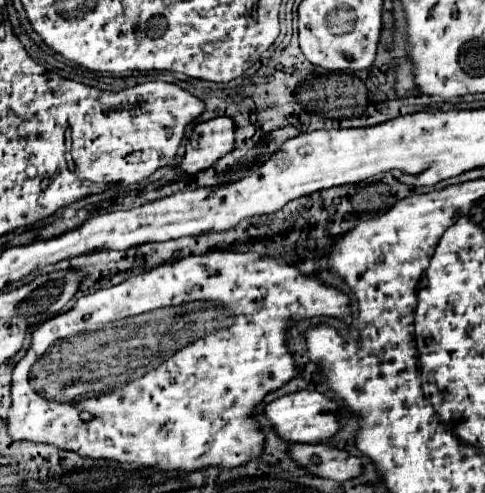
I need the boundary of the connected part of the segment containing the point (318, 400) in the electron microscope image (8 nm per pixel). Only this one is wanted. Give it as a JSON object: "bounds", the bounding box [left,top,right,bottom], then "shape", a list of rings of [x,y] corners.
{"bounds":[265,391,339,443],"shape":[[[297,391],[269,403],[265,407],[265,417],[269,417],[275,431],[291,443],[319,443],[319,441],[329,441],[333,435],[339,433],[337,411],[339,411],[339,405],[329,397],[325,397],[323,393]]]}

